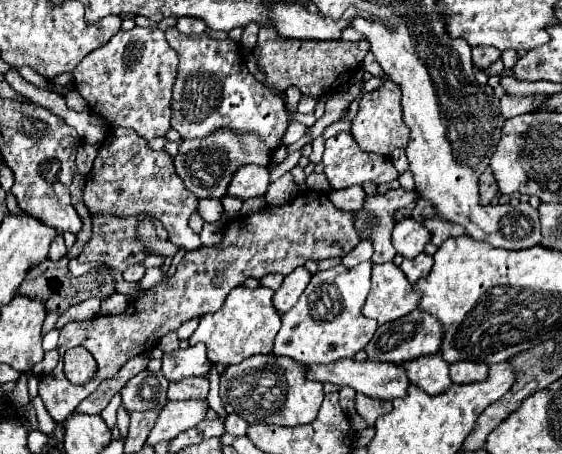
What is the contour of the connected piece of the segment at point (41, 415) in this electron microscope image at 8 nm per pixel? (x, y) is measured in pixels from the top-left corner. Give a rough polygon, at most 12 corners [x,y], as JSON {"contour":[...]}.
{"contour":[[41,398],[32,399],[38,419],[38,430],[52,435],[55,422],[48,414]]}

